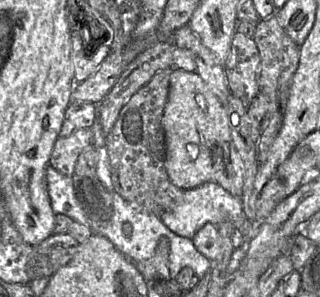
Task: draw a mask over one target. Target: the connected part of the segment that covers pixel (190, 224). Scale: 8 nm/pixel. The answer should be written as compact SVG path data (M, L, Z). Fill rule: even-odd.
M206 182L196 188L184 190L183 202L171 211L163 211L160 215L161 221L175 234L192 240L195 233L206 223L217 225L223 221L229 221L235 229L239 229L244 236L241 248L245 251L254 236L257 223L249 221L242 209L241 198L231 195L218 183Z

